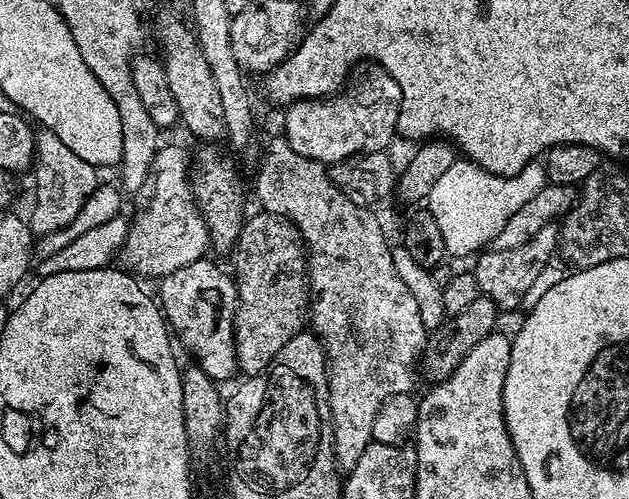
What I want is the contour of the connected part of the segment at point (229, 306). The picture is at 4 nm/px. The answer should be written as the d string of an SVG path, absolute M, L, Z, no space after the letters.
M207 257L194 260L184 268L159 279L158 305L175 341L198 357L198 365L214 380L237 377L236 336L236 280L231 273L219 270Z

